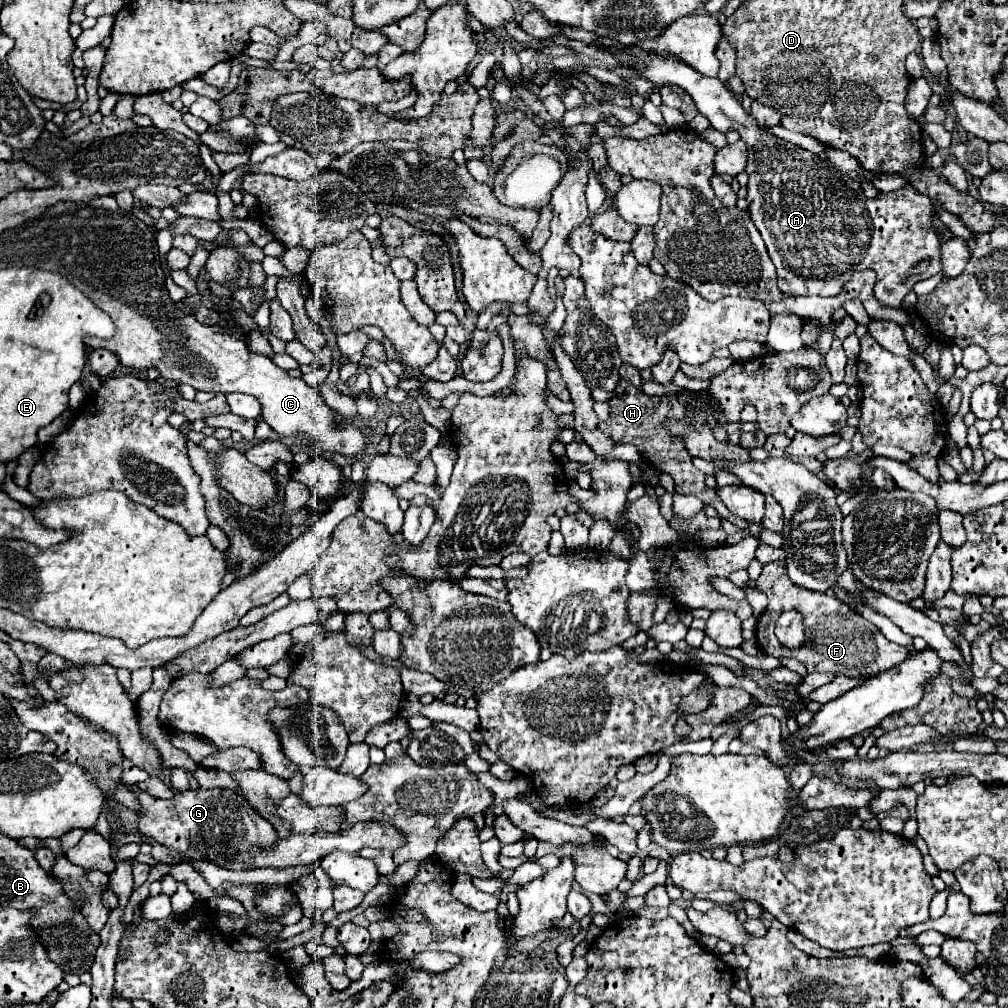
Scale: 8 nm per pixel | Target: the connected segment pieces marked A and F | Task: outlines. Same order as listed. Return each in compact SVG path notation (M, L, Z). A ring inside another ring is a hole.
M635 46L625 48L623 52L609 52L609 54L615 56L625 68L631 68L637 74L637 78L649 80L657 88L661 88L663 84L671 84L685 90L693 98L697 110L711 122L715 130L739 132L741 140L749 148L749 162L747 162L749 214L765 240L769 256L777 268L779 290L785 296L835 296L839 294L839 290L849 280L855 268L871 268L877 272L877 284L875 284L877 300L887 306L899 308L903 296L911 292L915 282L923 278L931 278L937 272L941 272L941 258L939 258L941 238L939 238L939 230L935 232L935 224L931 220L929 196L925 198L925 194L915 192L907 184L901 190L881 192L877 198L865 198L861 182L857 178L851 178L849 174L841 174L837 168L833 168L813 152L807 152L791 142L783 142L775 136L761 134L755 118L751 114L745 114L741 102L735 98L733 92L729 92L729 88L719 78L705 78L703 74L689 70L685 62L677 62L677 58L665 58L663 54L635 48ZM923 260L929 260L927 272L911 274L909 270Z
M781 562L765 564L761 576L749 584L769 598L769 604L757 622L757 644L765 654L771 654L775 658L795 658L809 672L831 672L835 676L849 678L877 676L881 670L897 666L907 656L905 646L889 642L877 626L855 614L845 602L825 592L813 592L795 586L787 578L785 566ZM787 610L797 610L805 622L805 646L799 646L797 650L781 646L775 636L775 622Z

